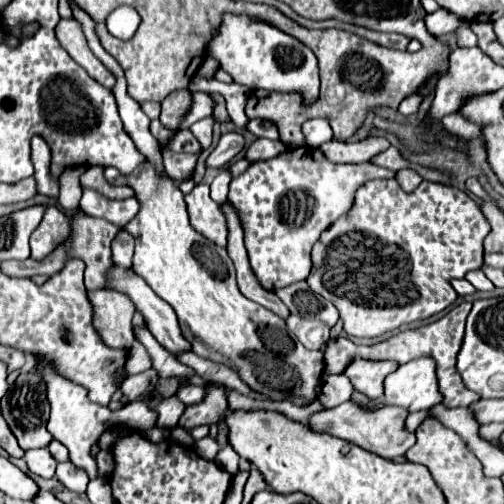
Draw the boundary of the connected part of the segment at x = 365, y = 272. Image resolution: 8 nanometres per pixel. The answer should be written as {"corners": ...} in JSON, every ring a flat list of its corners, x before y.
{"corners":[[376,179,376,181,368,181,364,183,358,191,356,191,356,199,354,205,350,207,350,211,346,215,342,215,338,221,334,221,316,241,314,249,312,249,312,271,306,279,306,283,310,285,310,289,318,295,322,295,324,299,332,301,336,305,336,309,340,311,340,319,344,321,344,331,352,337,380,337,392,329,398,329,400,325,418,321,418,319,428,319,440,311,444,311,446,307,450,307,456,301,456,291,450,285,450,279,454,277,464,277,468,271,472,269,480,269,482,267,482,241,484,237,490,233,490,223,488,219,482,215,480,207,476,205,476,201,466,195,464,191,456,189,456,187,440,187,440,183,428,183,422,181,420,187,412,193,406,193,396,179]]}

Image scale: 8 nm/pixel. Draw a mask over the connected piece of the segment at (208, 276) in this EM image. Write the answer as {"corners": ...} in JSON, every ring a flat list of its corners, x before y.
{"corners":[[148,161,140,163,126,177,120,175,120,171,116,171,114,167,108,167,106,179,114,185,128,185,134,189,134,197,140,203,140,211,124,227,116,225,116,233,128,231,134,237,134,241,136,241,134,271,140,277,144,277,146,283,150,283,150,287,154,289,156,295,160,295,164,301,168,301,174,307,174,311,178,315,180,331,182,331,184,339,190,341,192,351,204,359,210,359,214,363,222,363,222,365,228,365,230,369,236,369,244,383,248,383,254,391,266,393,268,397,272,397,276,401,286,399,288,391,294,391,296,395,306,397,306,399,316,399,314,387,320,381,320,375,324,369,324,357,322,357,322,351,306,349,300,343,300,335,296,335,296,331,304,331,304,321,311,320,291,314,288,321,284,323,284,319,280,319,272,311,246,299,236,285,236,271,234,271,232,259,228,257,226,249,216,247,212,241,208,241,204,235,200,235,190,225,182,191,176,183,168,181,166,175,158,173,152,163,148,163]]}

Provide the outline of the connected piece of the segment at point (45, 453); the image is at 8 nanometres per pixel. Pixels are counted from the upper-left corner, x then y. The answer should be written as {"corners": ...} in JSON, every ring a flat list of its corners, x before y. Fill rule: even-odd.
{"corners":[[30,449,26,451,24,455,24,461,28,463,28,469,34,473,34,475,40,475,44,479,50,479,54,477,54,471,56,471,56,459,50,455,48,449]]}

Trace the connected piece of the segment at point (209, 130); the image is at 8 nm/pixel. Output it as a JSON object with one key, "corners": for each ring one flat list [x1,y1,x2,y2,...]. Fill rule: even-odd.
{"corners":[[210,116,194,123,190,128,201,145,201,151,209,148,212,143,214,123,214,118]]}

